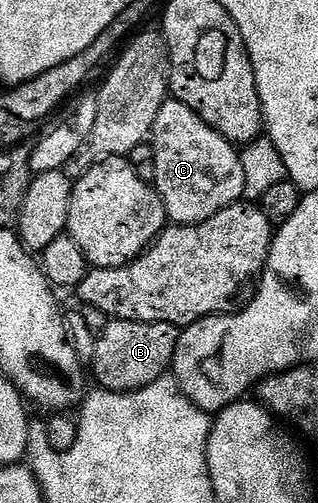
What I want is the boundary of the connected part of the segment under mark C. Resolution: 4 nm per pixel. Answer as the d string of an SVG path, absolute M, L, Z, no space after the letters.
M168 98L162 105L162 109L158 109L158 117L152 126L150 146L154 153L152 162L154 186L162 197L168 218L173 224L201 223L214 217L214 213L241 202L245 198L246 173L242 169L237 144L230 142L225 135L218 133L210 125L206 125L206 121L202 121L202 117L194 113L194 109L190 109L184 103L179 103L176 98Z

